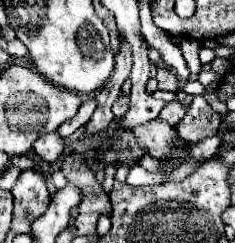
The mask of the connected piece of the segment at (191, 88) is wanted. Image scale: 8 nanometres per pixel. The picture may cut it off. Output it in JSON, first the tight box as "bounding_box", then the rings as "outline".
{"bounding_box":[177,81,218,101],"outline":[[[199,81],[187,82],[185,84],[185,87],[178,91],[177,99],[181,101],[187,94],[201,95],[204,94],[204,91],[206,91],[206,89],[216,89],[216,87],[218,87],[218,83],[214,83],[214,85],[205,86],[200,84]]]}

